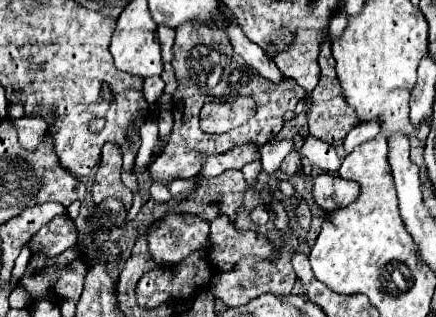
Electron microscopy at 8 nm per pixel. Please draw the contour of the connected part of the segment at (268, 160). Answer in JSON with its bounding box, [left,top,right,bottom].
[257,139,295,173]

